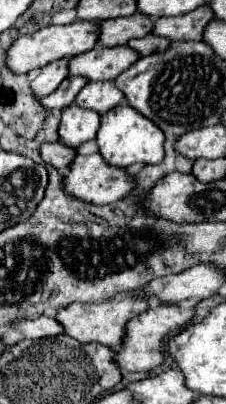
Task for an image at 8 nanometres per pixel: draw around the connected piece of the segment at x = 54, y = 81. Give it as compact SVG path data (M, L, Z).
M64 57L64 59L48 63L42 69L42 73L32 81L32 91L36 97L42 99L42 97L50 95L52 91L56 91L56 87L68 77L68 61L70 61L70 57Z

